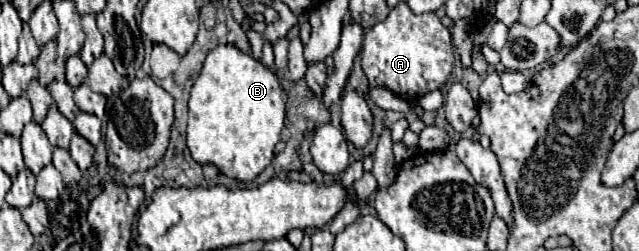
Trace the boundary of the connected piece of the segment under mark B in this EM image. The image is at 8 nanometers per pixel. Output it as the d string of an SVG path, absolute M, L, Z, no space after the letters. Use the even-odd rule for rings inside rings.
M217 45L191 89L187 147L197 163L211 163L223 175L253 181L273 159L285 121L285 95L277 75L237 45Z

